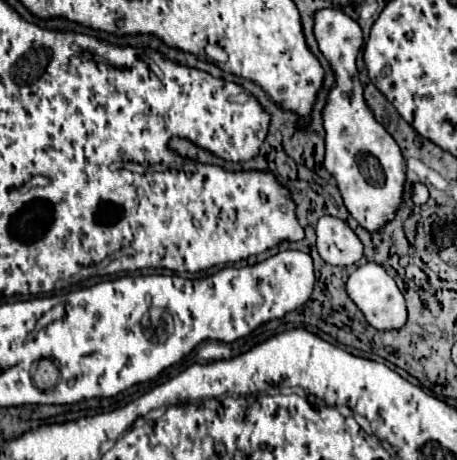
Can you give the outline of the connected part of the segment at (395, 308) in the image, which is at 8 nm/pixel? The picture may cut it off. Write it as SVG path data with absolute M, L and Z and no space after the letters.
M365 263L359 265L353 275L347 281L347 295L353 299L353 303L363 311L365 319L375 327L375 329L399 329L407 321L407 311L405 311L405 299L395 285L393 277L387 275L387 271L377 265L377 263Z

